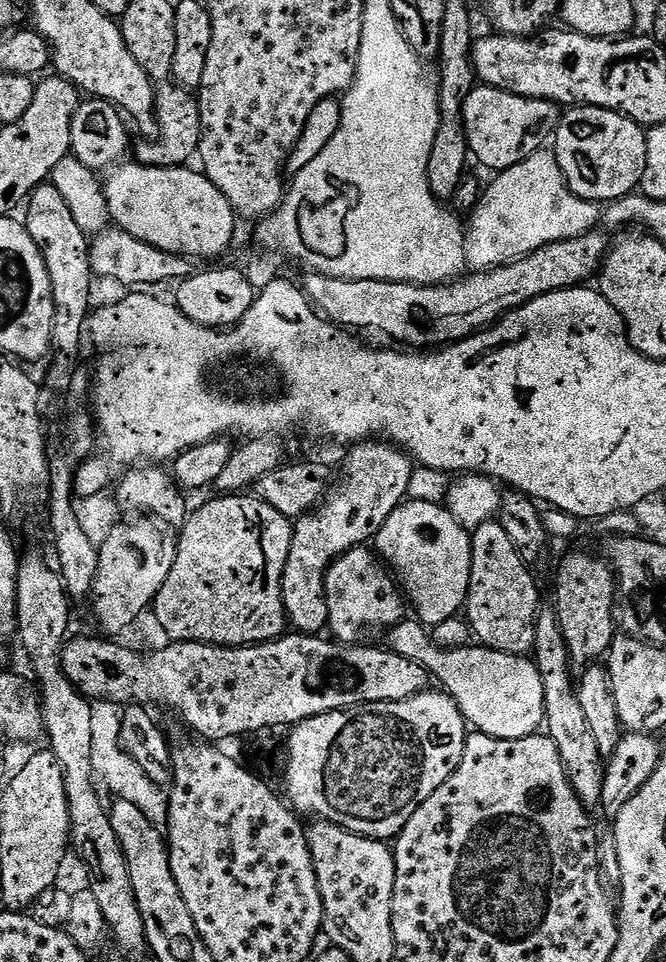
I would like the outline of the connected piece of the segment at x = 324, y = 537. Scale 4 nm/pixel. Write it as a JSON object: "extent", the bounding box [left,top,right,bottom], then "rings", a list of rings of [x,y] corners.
{"extent":[282,440,414,634],"rings":[[[384,440],[361,441],[355,443],[345,462],[340,484],[327,493],[317,510],[299,517],[292,530],[292,545],[286,558],[286,566],[282,574],[282,598],[284,599],[284,615],[287,623],[292,624],[297,633],[320,634],[328,628],[328,595],[324,579],[328,568],[339,556],[346,554],[351,548],[359,548],[375,541],[386,519],[408,496],[410,478],[414,462],[403,449]]]}

